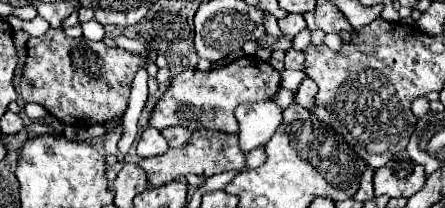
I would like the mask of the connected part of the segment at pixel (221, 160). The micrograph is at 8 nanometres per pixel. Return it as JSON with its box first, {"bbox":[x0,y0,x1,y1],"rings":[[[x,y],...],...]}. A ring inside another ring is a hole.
{"bbox":[140,129,246,187],"rings":[[[198,129],[192,133],[192,141],[184,147],[184,149],[168,149],[164,155],[158,157],[150,157],[150,159],[142,159],[140,167],[146,171],[148,183],[152,187],[160,187],[164,183],[170,183],[174,179],[182,179],[190,173],[200,175],[200,177],[212,177],[216,173],[222,171],[242,171],[246,165],[246,157],[240,153],[240,147],[236,145],[236,135],[224,135],[224,133],[216,133],[216,131],[206,131],[206,129]],[[202,137],[210,137],[210,147],[202,149]]]}

